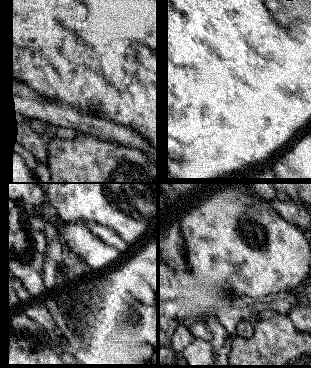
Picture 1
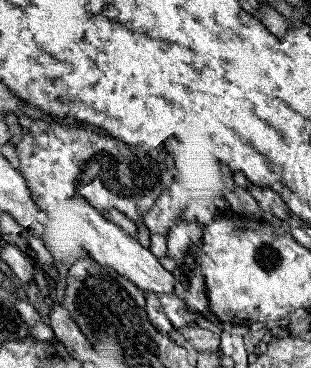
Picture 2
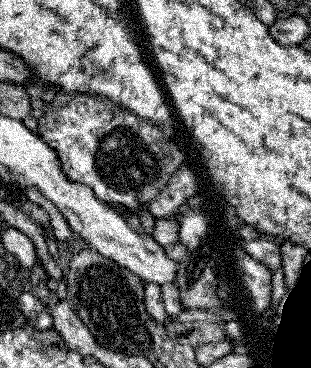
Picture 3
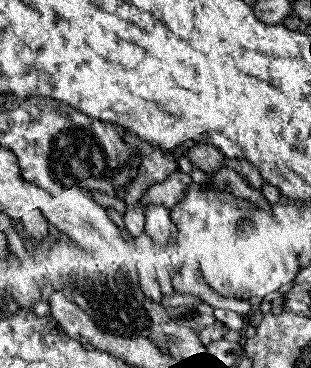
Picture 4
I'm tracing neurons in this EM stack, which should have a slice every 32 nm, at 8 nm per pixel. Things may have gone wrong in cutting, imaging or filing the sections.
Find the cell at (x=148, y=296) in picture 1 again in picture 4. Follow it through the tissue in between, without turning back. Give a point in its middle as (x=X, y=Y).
(x=148, y=279)

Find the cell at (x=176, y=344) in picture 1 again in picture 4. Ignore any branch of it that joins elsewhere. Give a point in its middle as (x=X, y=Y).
(x=210, y=335)

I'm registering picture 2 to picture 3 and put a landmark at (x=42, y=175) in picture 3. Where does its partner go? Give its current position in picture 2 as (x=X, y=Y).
(x=15, y=202)

